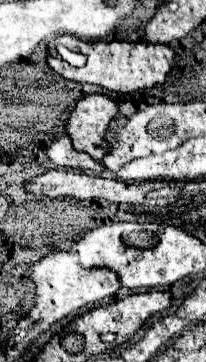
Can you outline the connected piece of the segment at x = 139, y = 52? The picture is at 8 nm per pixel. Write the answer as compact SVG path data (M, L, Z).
M62 36L60 40L56 40L60 44L66 44L72 50L84 52L88 56L88 62L82 68L70 66L66 60L62 60L62 56L56 52L56 46L52 44L50 48L50 56L48 56L48 66L52 66L52 70L56 74L60 74L66 80L72 82L88 82L88 84L96 84L102 86L106 90L112 92L136 92L136 90L148 90L154 86L162 86L168 76L172 74L172 70L176 68L176 52L166 46L166 44L148 44L148 42L122 42L122 40L112 40L112 42L80 42L74 36Z

